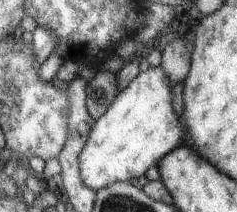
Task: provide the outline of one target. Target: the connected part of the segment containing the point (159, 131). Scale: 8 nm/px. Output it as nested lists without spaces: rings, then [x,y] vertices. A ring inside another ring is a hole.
[[[149,66],[120,90],[106,111],[88,127],[86,143],[77,156],[82,185],[96,192],[108,183],[129,182],[144,175],[174,149],[182,139],[182,129],[170,101],[170,82],[160,66]]]

